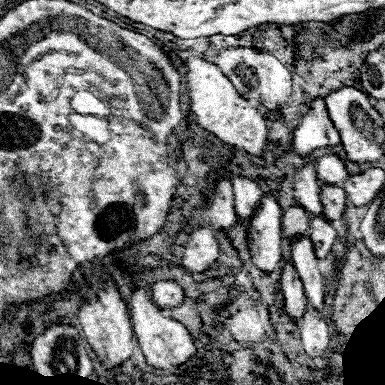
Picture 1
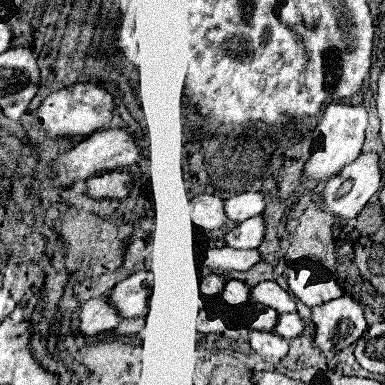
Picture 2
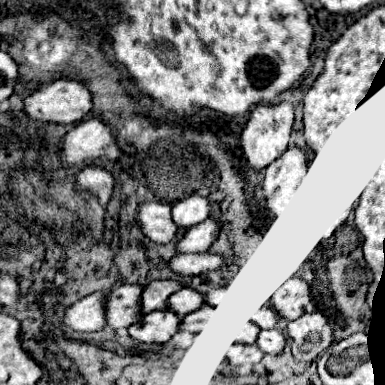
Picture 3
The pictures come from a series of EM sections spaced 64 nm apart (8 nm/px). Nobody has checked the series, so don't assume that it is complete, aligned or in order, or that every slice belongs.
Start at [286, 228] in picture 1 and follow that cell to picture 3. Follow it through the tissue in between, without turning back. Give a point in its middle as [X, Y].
[188, 300]

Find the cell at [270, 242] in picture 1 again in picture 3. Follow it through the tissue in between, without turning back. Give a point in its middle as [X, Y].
[192, 265]

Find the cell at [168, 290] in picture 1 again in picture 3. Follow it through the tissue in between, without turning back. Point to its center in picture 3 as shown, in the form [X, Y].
[101, 182]

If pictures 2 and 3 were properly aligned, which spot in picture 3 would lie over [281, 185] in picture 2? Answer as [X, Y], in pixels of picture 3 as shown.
[217, 193]

